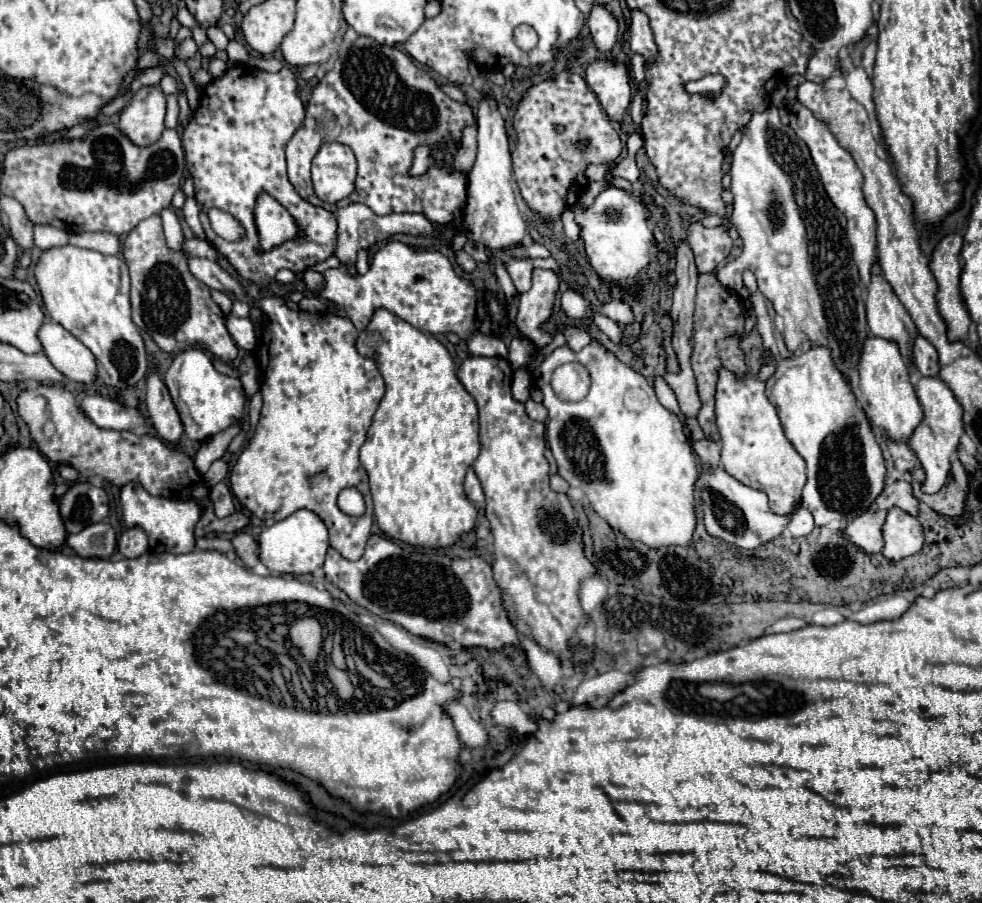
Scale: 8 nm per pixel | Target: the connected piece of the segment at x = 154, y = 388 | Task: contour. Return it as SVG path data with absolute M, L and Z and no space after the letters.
M151 374L147 378L147 412L149 412L149 420L153 422L153 428L157 430L157 434L165 442L179 446L181 436L185 434L185 428L171 402L169 390L163 384L159 374Z

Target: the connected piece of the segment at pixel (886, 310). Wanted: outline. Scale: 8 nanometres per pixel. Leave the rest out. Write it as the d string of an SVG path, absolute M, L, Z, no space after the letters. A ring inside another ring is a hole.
M879 266L873 268L873 278L867 288L867 322L875 336L895 340L907 364L913 366L913 342L917 338L917 328L905 306L893 294L889 282L883 278Z

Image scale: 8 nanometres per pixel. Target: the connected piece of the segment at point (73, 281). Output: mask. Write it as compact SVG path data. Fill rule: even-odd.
M71 244L57 246L41 252L35 278L49 316L95 354L99 378L107 386L133 386L145 376L147 354L139 328L131 320L129 270L123 258Z

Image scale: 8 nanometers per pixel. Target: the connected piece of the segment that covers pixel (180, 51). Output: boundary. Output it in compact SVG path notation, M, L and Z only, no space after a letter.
M188 38L182 41L178 47L176 47L175 53L183 60L187 60L192 57L198 51L198 46L196 45L193 38Z

